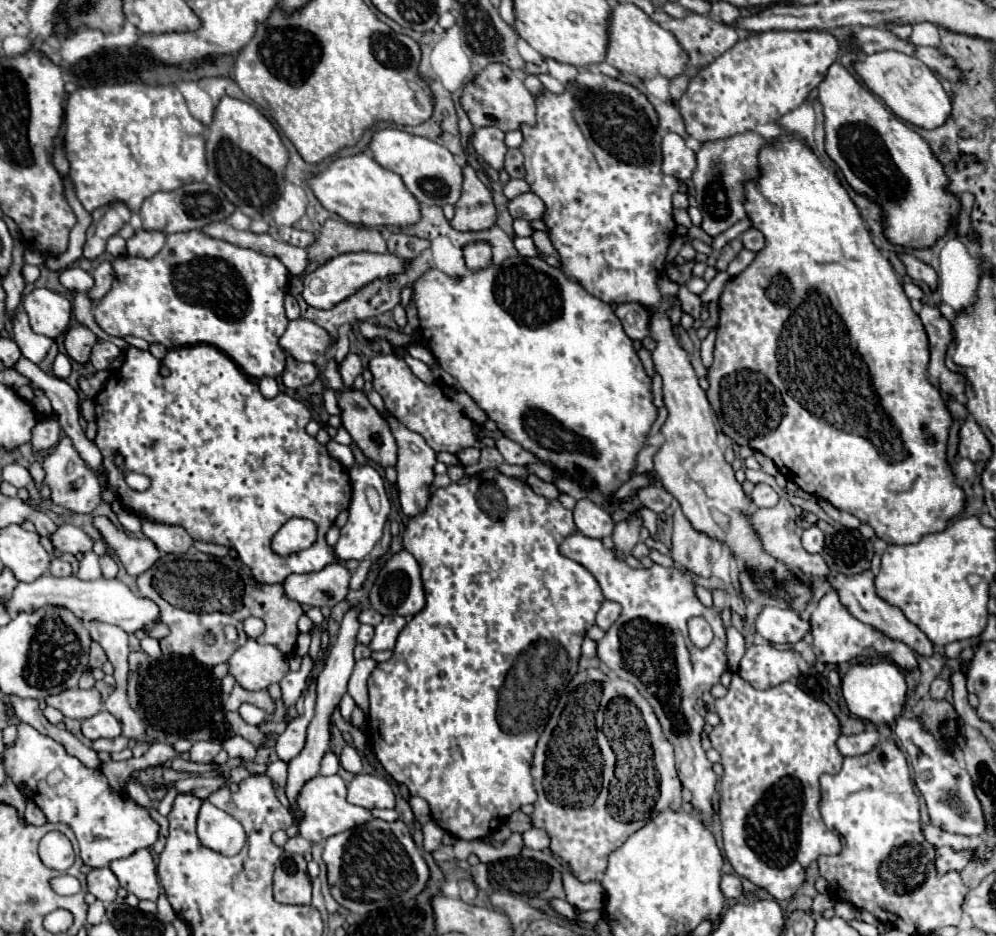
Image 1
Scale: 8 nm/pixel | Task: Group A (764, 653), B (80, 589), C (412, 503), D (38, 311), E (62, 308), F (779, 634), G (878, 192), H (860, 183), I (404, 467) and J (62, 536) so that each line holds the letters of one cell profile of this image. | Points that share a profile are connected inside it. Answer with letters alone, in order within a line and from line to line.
A
B
C I
D E
F
G H
J

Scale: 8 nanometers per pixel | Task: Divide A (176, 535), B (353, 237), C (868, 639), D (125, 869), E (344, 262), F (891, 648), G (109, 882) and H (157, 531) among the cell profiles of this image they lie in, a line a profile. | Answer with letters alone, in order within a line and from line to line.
A H
B
C F
D
E
G

